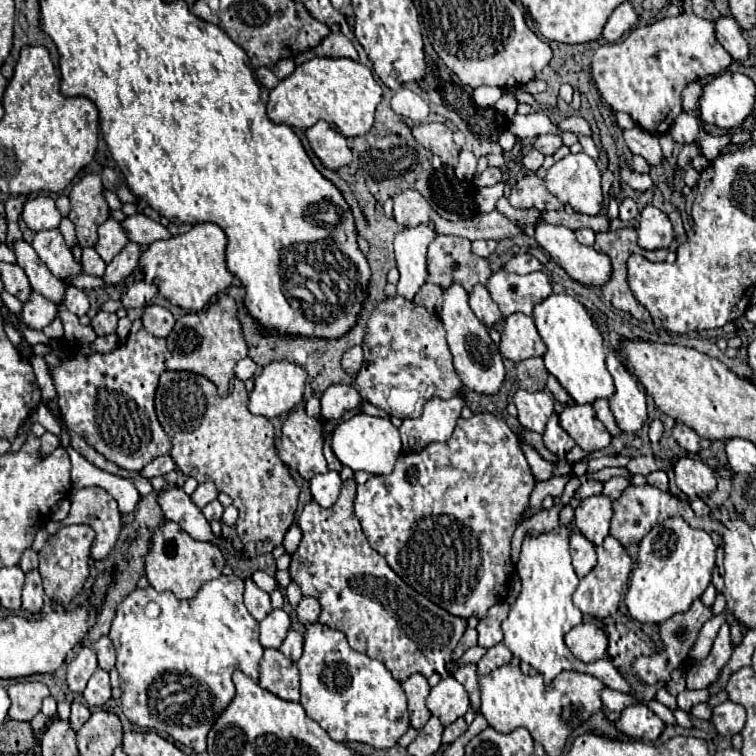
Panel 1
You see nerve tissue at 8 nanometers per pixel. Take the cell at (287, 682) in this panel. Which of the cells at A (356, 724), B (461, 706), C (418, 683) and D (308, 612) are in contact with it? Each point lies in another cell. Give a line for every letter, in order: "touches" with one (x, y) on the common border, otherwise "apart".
A: touches (299, 680)
B: apart
C: apart
D: apart

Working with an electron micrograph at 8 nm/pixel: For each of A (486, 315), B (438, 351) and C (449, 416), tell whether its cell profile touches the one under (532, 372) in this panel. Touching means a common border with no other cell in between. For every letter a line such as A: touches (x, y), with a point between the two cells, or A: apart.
A: apart
B: apart
C: apart

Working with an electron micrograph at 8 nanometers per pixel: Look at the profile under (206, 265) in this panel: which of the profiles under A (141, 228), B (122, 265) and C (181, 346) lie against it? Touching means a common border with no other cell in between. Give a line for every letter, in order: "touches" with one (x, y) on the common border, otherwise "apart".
A: touches (159, 240)
B: touches (140, 258)
C: touches (207, 304)

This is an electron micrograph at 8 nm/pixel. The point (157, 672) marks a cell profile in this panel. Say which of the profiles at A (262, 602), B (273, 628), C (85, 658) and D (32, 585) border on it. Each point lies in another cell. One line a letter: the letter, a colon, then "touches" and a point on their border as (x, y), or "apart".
A: touches (245, 606)
B: touches (259, 636)
C: apart
D: apart

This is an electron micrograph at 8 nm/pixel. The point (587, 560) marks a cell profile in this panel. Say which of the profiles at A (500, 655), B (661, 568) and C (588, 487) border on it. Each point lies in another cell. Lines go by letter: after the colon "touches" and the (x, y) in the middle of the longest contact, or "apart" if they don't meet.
A: apart
B: apart
C: apart

